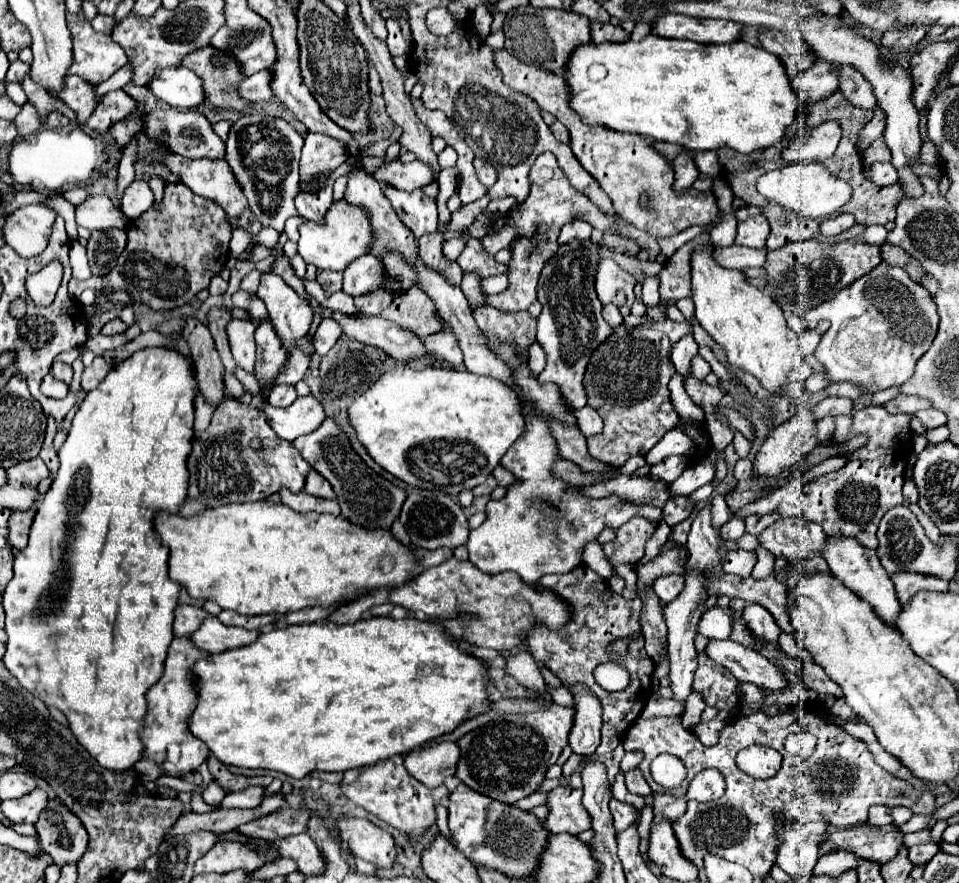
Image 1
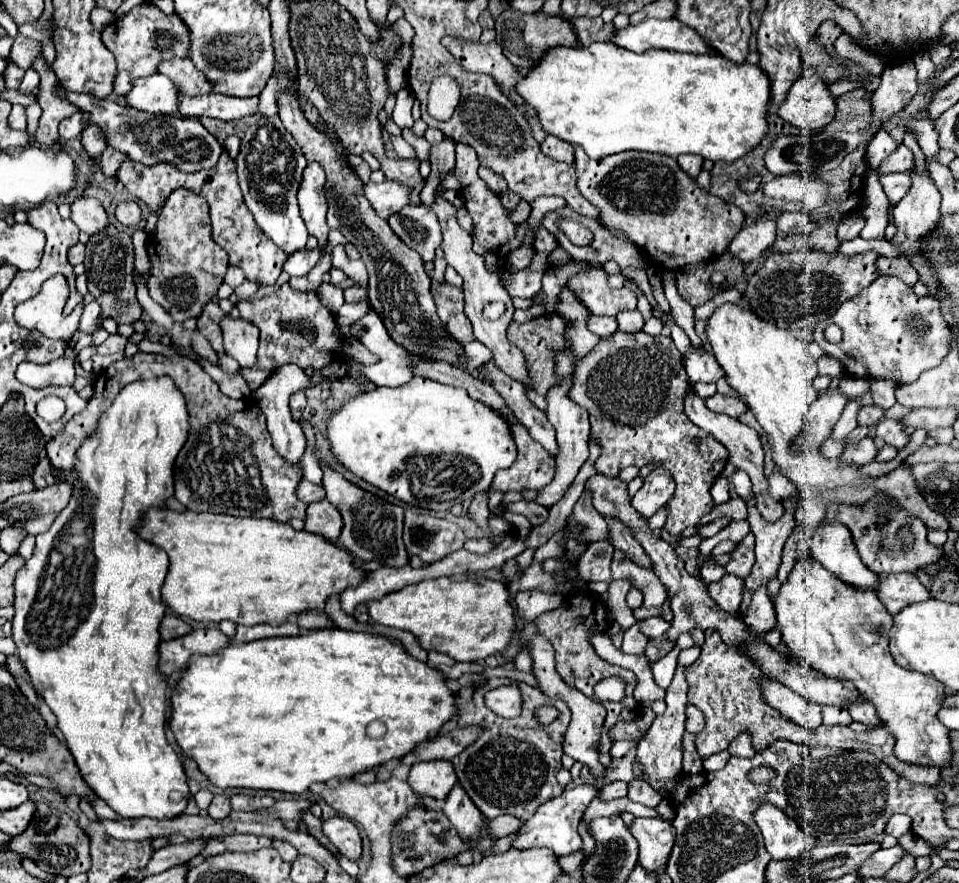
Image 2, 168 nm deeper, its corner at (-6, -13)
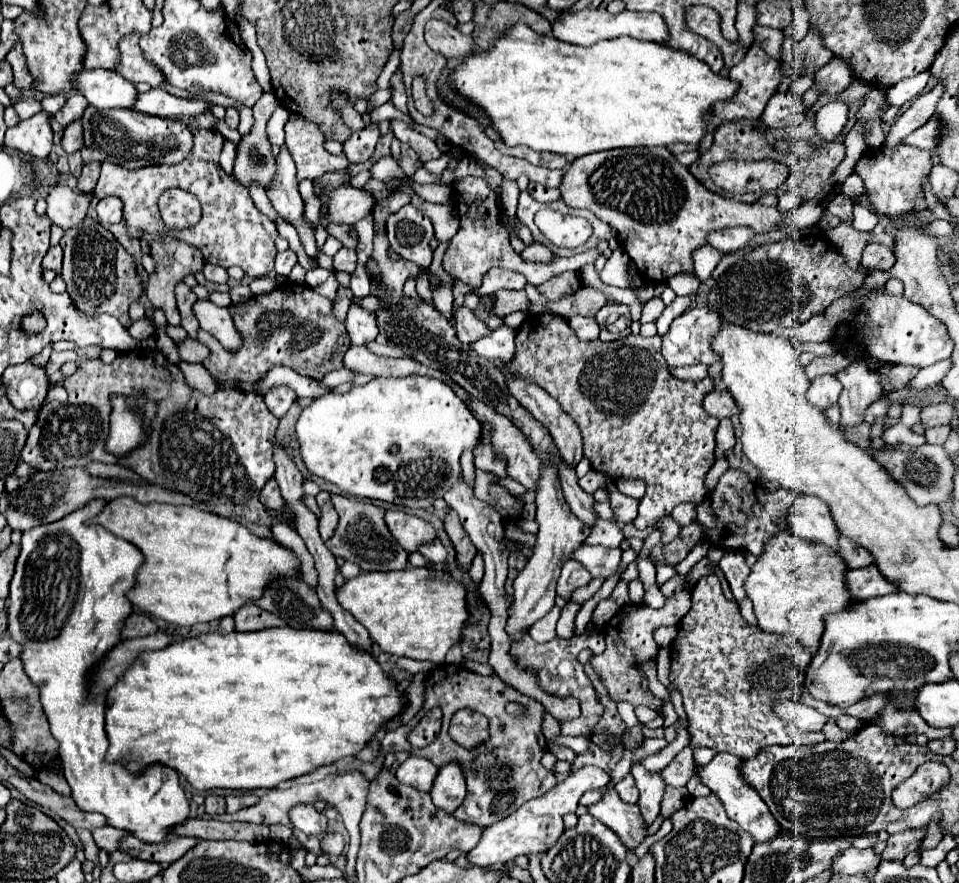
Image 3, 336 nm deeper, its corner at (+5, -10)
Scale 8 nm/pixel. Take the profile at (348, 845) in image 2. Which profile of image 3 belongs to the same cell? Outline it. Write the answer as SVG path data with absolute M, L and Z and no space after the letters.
M311 805L293 807L293 811L289 815L291 815L291 821L293 821L293 827L301 829L307 835L325 835L325 833L329 833L329 829L327 829L329 819Z

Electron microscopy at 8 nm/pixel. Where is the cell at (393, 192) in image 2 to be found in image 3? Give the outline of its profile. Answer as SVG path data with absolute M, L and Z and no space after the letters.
M345 183L337 191L333 191L329 199L329 213L327 219L321 221L323 225L327 223L357 223L369 213L373 213L375 207L375 197L367 189L357 189Z

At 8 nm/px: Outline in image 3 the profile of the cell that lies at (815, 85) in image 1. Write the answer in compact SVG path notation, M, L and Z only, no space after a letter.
M777 91L763 115L761 115L761 121L767 125L767 127L795 127L795 125L801 125L807 117L807 107L805 103L795 97L791 91Z

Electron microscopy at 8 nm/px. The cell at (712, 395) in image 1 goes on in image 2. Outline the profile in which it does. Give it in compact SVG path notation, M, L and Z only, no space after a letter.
M714 394L712 398L704 400L708 410L716 412L716 414L726 414L730 418L738 418L740 414L744 414L748 408L740 398L734 396L724 396L724 394Z

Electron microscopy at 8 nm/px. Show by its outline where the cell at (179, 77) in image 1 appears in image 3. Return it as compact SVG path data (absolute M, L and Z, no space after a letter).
M83 71L77 91L97 109L129 109L137 101L135 83L115 71Z

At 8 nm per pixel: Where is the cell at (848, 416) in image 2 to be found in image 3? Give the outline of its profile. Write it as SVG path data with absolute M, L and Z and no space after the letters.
M853 361L835 377L843 385L843 391L839 395L841 425L845 427L861 423L865 407L883 395L883 385L877 371L871 369L865 361Z

